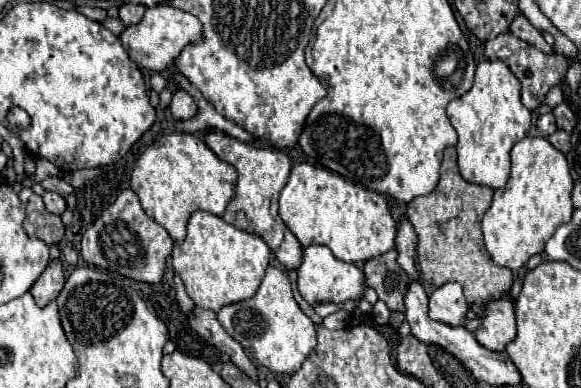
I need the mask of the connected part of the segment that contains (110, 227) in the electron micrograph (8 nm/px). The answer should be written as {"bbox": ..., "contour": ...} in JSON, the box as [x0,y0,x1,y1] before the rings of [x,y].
{"bbox":[81,189,173,283],"contour":[[[131,189],[121,191],[119,197],[115,199],[115,203],[109,205],[99,215],[99,219],[91,225],[91,231],[85,231],[85,235],[81,239],[81,255],[89,265],[97,265],[97,267],[103,267],[109,271],[117,271],[129,279],[145,281],[145,283],[159,283],[161,281],[161,277],[165,273],[165,261],[167,261],[171,249],[173,249],[173,239],[169,237],[169,233],[159,223],[155,223],[153,219],[147,217],[147,213],[143,211],[141,203],[135,195],[135,191],[131,191]]]}

